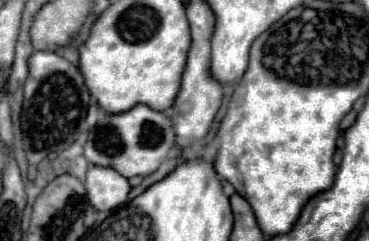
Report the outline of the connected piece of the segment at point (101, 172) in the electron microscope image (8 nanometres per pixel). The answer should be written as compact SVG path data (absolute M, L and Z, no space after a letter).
M88 167L86 199L96 211L114 211L126 203L130 185L128 179L116 175L110 167Z

